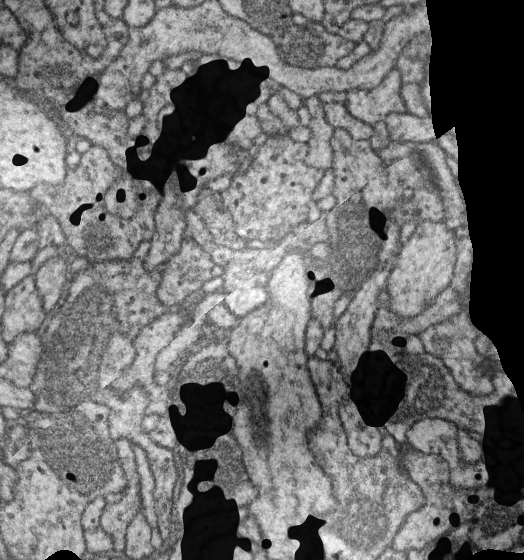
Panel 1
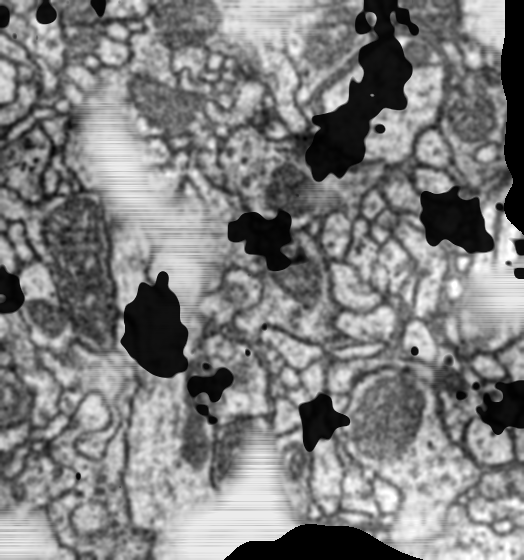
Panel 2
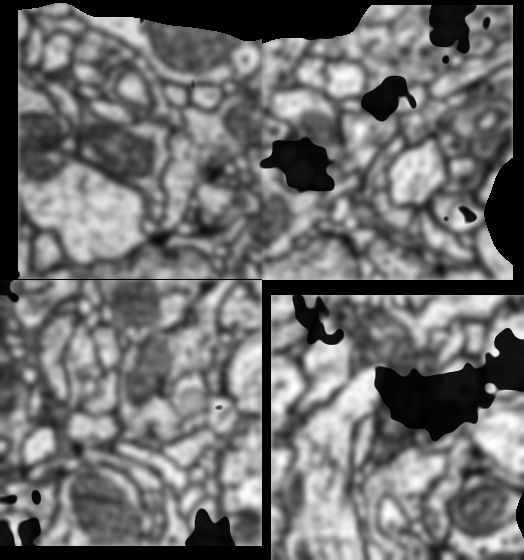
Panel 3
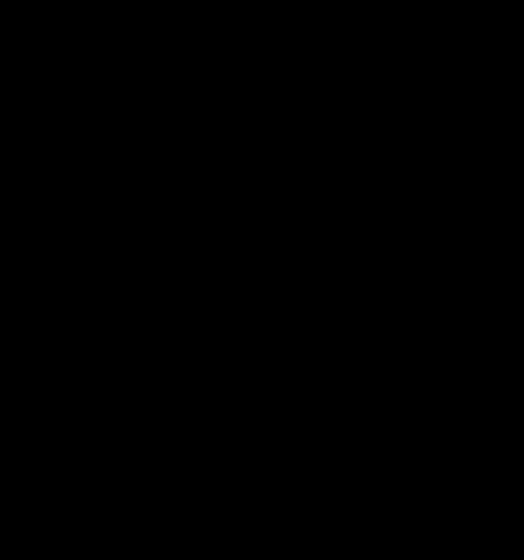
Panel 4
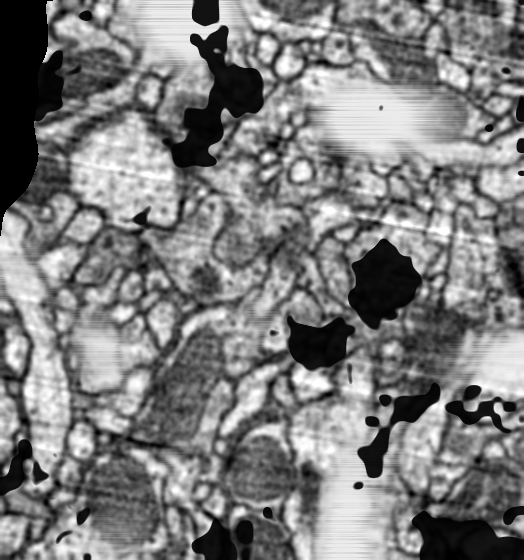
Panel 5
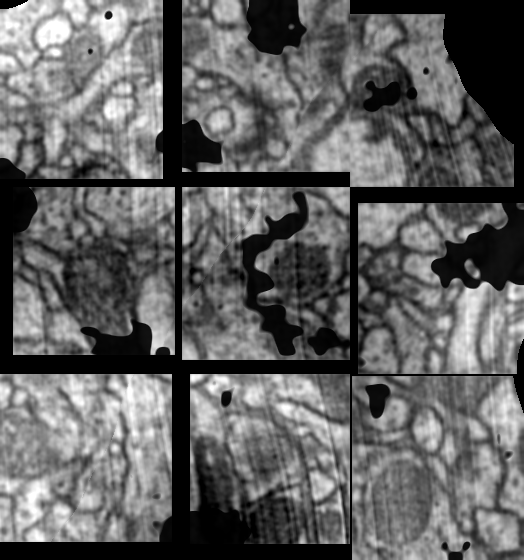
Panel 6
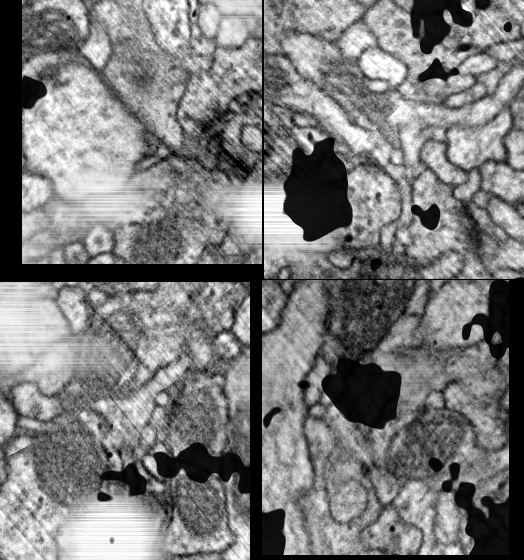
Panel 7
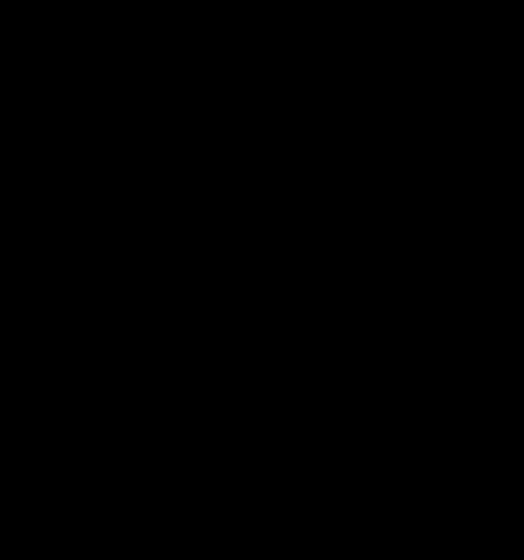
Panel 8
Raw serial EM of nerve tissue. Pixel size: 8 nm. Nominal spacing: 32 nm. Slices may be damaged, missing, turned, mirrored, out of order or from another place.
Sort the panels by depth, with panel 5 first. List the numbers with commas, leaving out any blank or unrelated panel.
5, 1, 7, 6, 2, 3

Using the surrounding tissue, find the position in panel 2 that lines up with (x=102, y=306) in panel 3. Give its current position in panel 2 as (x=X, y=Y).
(x=362, y=219)

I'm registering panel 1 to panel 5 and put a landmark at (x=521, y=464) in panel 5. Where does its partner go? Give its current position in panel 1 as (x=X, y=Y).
(x=438, y=359)

